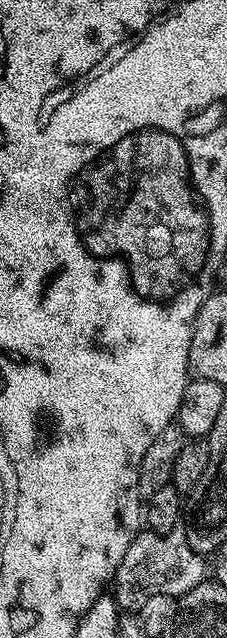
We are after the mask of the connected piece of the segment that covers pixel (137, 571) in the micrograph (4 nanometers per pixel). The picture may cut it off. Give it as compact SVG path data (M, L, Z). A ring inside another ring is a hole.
M140 530L133 537L129 549L125 549L125 557L115 571L113 580L113 598L120 608L127 613L138 612L141 605L149 597L158 595L174 595L181 597L189 593L197 584L204 582L203 563L204 556L198 555L187 544L186 538L178 534L159 535L156 531Z

